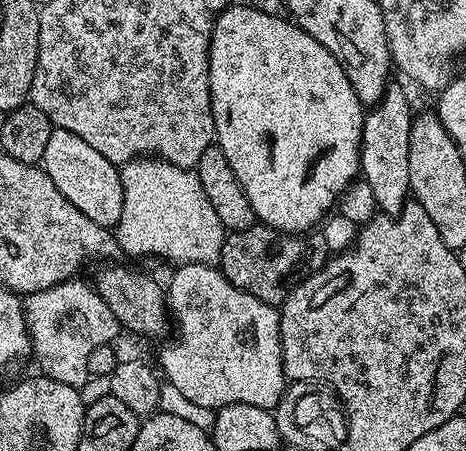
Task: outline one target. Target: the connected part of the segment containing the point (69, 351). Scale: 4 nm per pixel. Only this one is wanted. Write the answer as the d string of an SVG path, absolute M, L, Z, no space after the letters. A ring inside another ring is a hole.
M81 279L64 281L53 288L45 288L43 291L28 294L23 301L25 306L25 326L28 328L30 344L33 355L36 355L40 372L56 382L66 383L76 389L83 388L89 375L89 365L91 357L95 351L107 343L111 342L118 334L121 328L115 315L111 314L111 309L107 307L101 296L89 284Z

